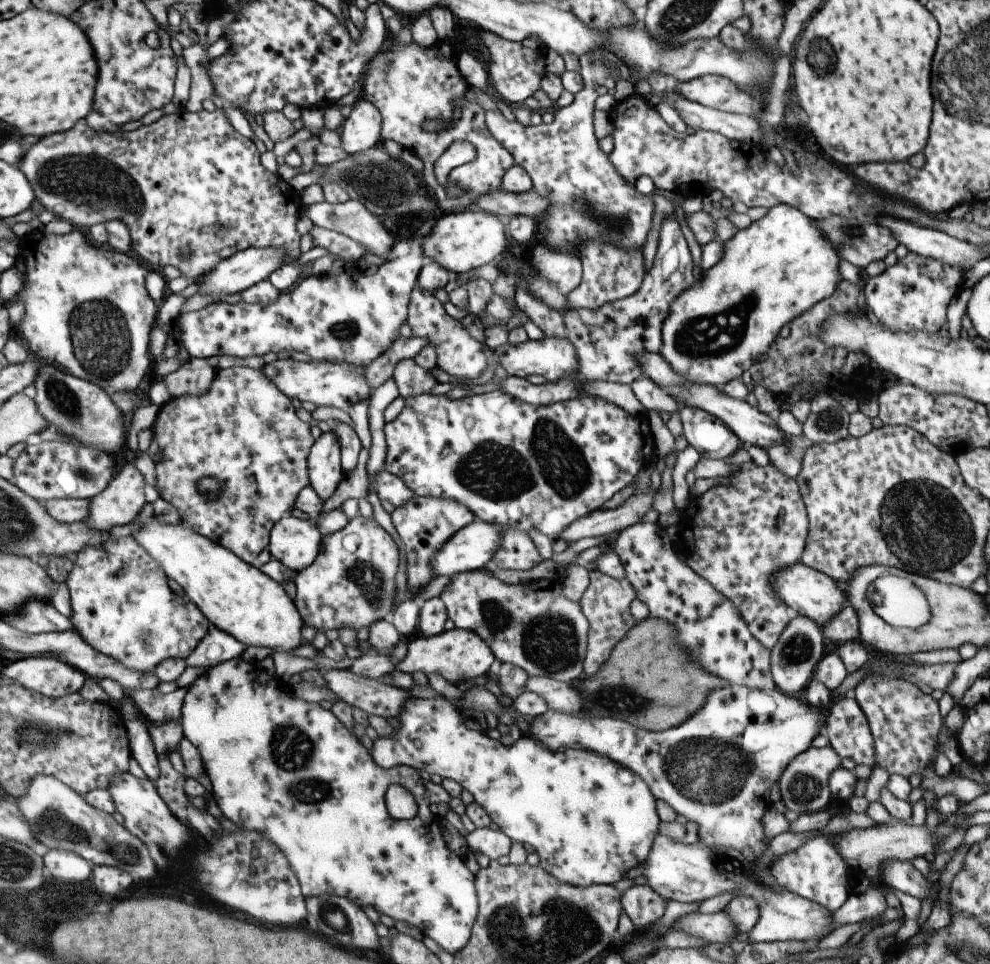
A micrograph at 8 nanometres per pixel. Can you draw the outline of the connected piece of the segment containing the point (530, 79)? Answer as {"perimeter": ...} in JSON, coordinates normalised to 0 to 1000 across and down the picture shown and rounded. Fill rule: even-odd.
{"perimeter":[[[487,31],[487,41],[493,50],[495,64],[493,66],[493,81],[499,95],[514,106],[516,110],[527,110],[531,102],[538,100],[545,93],[545,83],[551,78],[551,55],[547,51],[537,52],[530,49],[527,44],[513,43],[505,39],[493,31]]]}

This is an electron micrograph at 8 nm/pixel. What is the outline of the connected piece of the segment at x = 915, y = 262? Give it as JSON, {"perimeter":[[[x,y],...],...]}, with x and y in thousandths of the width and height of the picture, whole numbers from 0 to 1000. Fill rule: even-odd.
{"perimeter":[[[917,261],[915,267],[906,269],[905,274],[895,277],[891,284],[875,286],[871,294],[871,306],[889,336],[901,344],[945,346],[957,334],[958,315],[971,302],[974,286],[982,277],[982,274],[968,276]]]}

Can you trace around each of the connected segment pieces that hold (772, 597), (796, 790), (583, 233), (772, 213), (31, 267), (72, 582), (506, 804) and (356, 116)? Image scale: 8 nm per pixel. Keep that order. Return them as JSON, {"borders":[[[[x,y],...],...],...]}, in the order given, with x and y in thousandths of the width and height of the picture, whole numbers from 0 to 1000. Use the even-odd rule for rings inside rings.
{"borders":[[[[756,475],[754,481],[747,481],[744,488],[740,491],[741,494],[737,495],[736,502],[724,502],[718,505],[716,508],[711,510],[707,516],[703,516],[698,521],[698,526],[694,525],[687,533],[685,546],[687,547],[687,560],[685,568],[688,570],[689,574],[692,576],[692,582],[697,589],[701,590],[701,593],[717,604],[717,606],[731,618],[735,619],[735,622],[745,631],[747,634],[747,639],[752,641],[756,654],[763,660],[776,674],[780,674],[782,669],[785,668],[788,658],[792,656],[792,651],[798,647],[801,640],[801,636],[797,629],[794,629],[788,618],[782,614],[782,610],[778,608],[778,598],[782,598],[786,591],[790,589],[796,589],[804,583],[809,583],[810,573],[814,568],[814,560],[816,560],[816,547],[817,539],[815,536],[815,529],[810,519],[810,513],[808,512],[808,507],[806,502],[804,502],[804,497],[790,492],[786,485],[782,485],[780,481],[776,483],[766,483],[764,479]]],[[[818,775],[814,780],[810,780],[808,784],[804,784],[792,799],[792,803],[788,805],[788,824],[790,832],[800,842],[808,844],[824,843],[832,840],[838,832],[839,820],[836,813],[838,803],[848,797],[849,786],[846,781],[839,775],[823,776]]],[[[598,52],[586,58],[585,75],[590,84],[588,93],[580,99],[576,110],[565,112],[557,129],[530,132],[523,126],[513,126],[501,110],[504,106],[479,89],[474,89],[471,100],[475,106],[483,106],[487,110],[493,135],[515,158],[520,170],[535,182],[538,198],[556,207],[544,234],[549,243],[546,253],[552,253],[554,257],[584,262],[588,251],[610,247],[614,253],[632,261],[649,257],[655,241],[659,239],[661,210],[628,185],[614,161],[606,156],[600,140],[598,119],[604,102],[602,91],[620,91],[624,79],[609,61],[608,55],[607,52]]],[[[797,212],[777,216],[770,227],[761,229],[756,237],[747,238],[730,251],[729,268],[714,283],[710,282],[709,290],[702,289],[701,295],[677,315],[677,326],[668,340],[667,369],[697,398],[727,401],[748,392],[752,385],[760,382],[762,374],[774,371],[792,336],[798,336],[802,330],[842,305],[851,289],[846,282],[848,272],[848,263],[832,247],[821,226]]],[[[75,237],[70,242],[57,244],[49,243],[43,239],[32,239],[30,242],[19,247],[19,263],[25,276],[26,297],[23,297],[21,302],[6,312],[6,316],[12,317],[16,309],[24,311],[24,320],[26,324],[19,334],[20,344],[17,346],[26,356],[27,360],[36,367],[37,373],[48,376],[48,378],[58,379],[67,386],[71,386],[73,390],[94,396],[97,400],[104,402],[110,409],[114,407],[130,408],[135,407],[142,398],[143,392],[151,390],[154,387],[155,374],[154,368],[149,362],[152,354],[152,344],[158,335],[161,320],[154,308],[149,305],[146,296],[146,286],[148,280],[145,279],[138,270],[135,270],[132,265],[121,262],[112,257],[98,256],[89,251],[87,243],[83,243],[82,237]]],[[[106,556],[99,568],[87,566],[75,579],[75,589],[67,602],[71,615],[73,638],[70,641],[75,654],[99,674],[119,685],[129,695],[155,697],[162,687],[170,684],[188,685],[198,669],[211,657],[214,647],[194,624],[186,624],[170,609],[169,598],[158,581],[135,560],[135,556]]],[[[414,724],[408,732],[406,732],[406,739],[404,739],[404,755],[400,758],[398,763],[394,766],[380,766],[377,769],[376,786],[382,795],[387,798],[393,798],[399,795],[413,795],[421,799],[430,799],[436,803],[442,803],[446,807],[457,807],[461,809],[468,818],[473,820],[479,827],[479,830],[483,833],[483,836],[487,836],[491,840],[491,844],[494,844],[495,851],[500,855],[503,855],[505,861],[514,867],[517,872],[524,873],[525,876],[535,876],[543,886],[544,897],[558,909],[562,911],[564,915],[570,915],[581,920],[593,920],[604,918],[619,918],[622,915],[630,912],[632,909],[638,908],[642,900],[646,899],[649,894],[653,894],[657,882],[659,882],[659,876],[661,876],[661,869],[665,865],[665,859],[667,856],[667,849],[665,849],[665,842],[663,840],[663,826],[657,822],[657,817],[653,815],[653,811],[642,803],[638,801],[636,797],[628,795],[616,788],[616,786],[610,786],[610,784],[604,784],[600,780],[594,780],[592,778],[556,778],[552,776],[547,769],[541,770],[537,766],[533,766],[531,761],[518,771],[516,774],[509,774],[506,769],[498,768],[493,765],[491,759],[481,759],[481,757],[475,757],[473,753],[469,752],[468,744],[465,741],[465,737],[453,727],[453,725],[438,724],[438,725],[425,725]]],[[[366,101],[358,108],[356,116],[347,122],[342,134],[345,156],[355,161],[386,149],[384,115]]]]}

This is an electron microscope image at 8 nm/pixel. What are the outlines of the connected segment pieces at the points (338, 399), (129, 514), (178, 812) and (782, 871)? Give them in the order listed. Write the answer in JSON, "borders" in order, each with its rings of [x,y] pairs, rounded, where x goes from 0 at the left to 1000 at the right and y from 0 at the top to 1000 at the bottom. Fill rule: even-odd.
{"borders":[[[[280,372],[277,376],[267,378],[265,388],[285,406],[291,413],[299,413],[303,417],[314,417],[320,422],[335,421],[343,423],[352,428],[352,423],[360,417],[372,415],[376,406],[370,391],[367,389],[368,383],[349,378],[349,376],[307,376],[295,372]]],[[[127,481],[115,496],[110,499],[109,504],[98,515],[91,518],[91,531],[89,531],[89,537],[85,539],[85,544],[93,550],[99,550],[99,552],[107,553],[116,546],[123,546],[125,544],[131,544],[131,541],[138,538],[141,530],[148,522],[145,516],[147,510],[147,500],[145,500],[145,494],[137,482]]],[[[170,782],[160,784],[162,805],[160,805],[160,809],[156,810],[156,813],[172,842],[180,850],[188,851],[190,832],[193,831],[187,820],[189,806],[174,796],[170,785]]],[[[844,865],[822,867],[822,869],[814,871],[802,884],[784,888],[784,892],[777,902],[786,917],[790,917],[794,923],[825,936],[838,946],[844,946],[861,927],[861,917],[857,914],[855,906],[857,896],[844,882],[840,867],[844,867]]]]}

